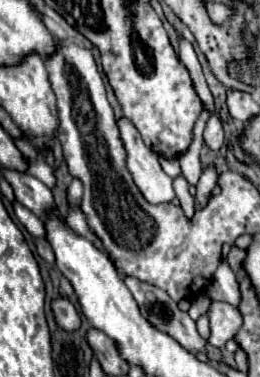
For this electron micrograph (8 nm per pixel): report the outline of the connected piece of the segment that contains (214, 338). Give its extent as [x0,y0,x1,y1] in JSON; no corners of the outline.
[207,302,243,348]

